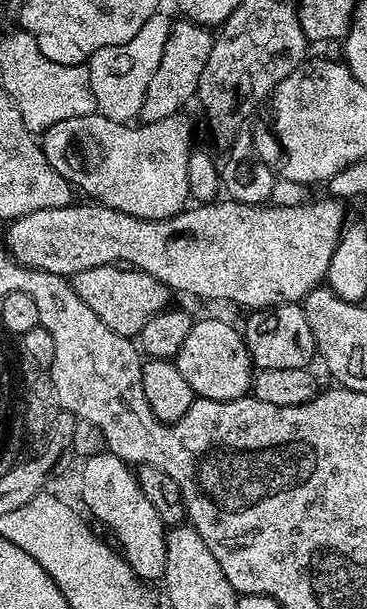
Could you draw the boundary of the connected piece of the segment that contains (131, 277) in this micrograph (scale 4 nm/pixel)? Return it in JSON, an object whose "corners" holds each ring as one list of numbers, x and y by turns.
{"corners":[[105,264,92,270,84,270,72,278,72,283,76,294,80,294,80,299,95,312,100,322,104,322,104,326,116,330,116,334,131,338,137,337,149,316,166,311,172,299,170,289,152,278,152,274,117,264]]}

